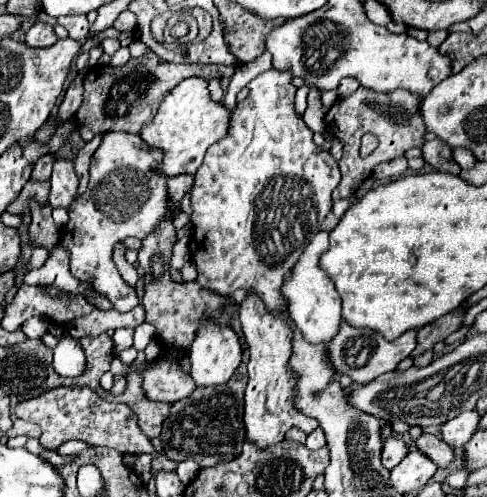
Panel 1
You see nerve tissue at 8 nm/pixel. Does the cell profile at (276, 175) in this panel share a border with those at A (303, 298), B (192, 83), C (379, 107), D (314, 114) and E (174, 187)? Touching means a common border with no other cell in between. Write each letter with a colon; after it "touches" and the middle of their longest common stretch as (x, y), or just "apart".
A: touches (293, 267)
B: touches (215, 143)
C: touches (339, 181)
D: touches (306, 124)
E: touches (192, 183)

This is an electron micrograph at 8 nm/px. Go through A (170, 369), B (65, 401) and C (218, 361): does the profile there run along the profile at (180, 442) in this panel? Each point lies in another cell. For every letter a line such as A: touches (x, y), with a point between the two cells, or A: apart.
A: touches (185, 397)
B: touches (171, 459)
C: touches (224, 383)

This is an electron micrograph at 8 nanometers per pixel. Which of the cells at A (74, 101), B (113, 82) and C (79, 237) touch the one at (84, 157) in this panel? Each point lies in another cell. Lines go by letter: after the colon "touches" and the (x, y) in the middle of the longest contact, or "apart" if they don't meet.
A: apart
B: touches (93, 136)
C: touches (90, 164)

